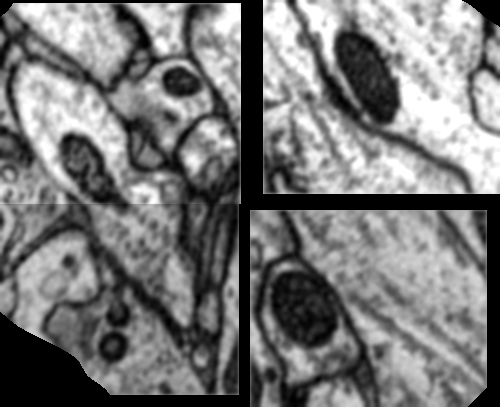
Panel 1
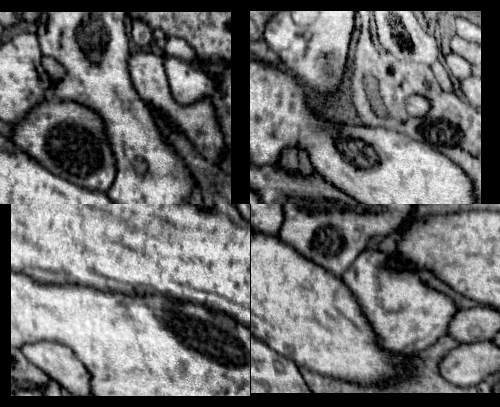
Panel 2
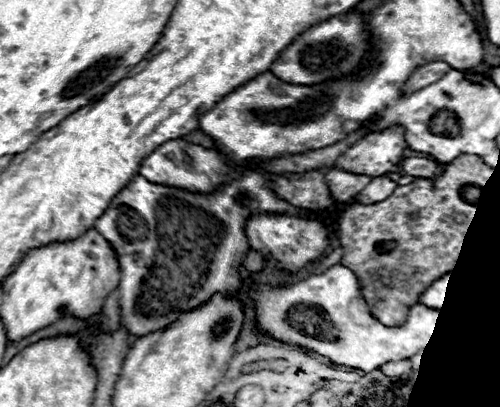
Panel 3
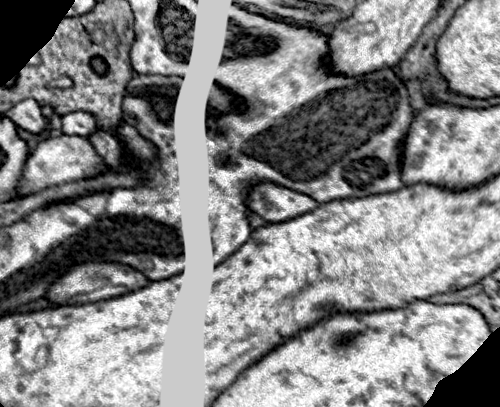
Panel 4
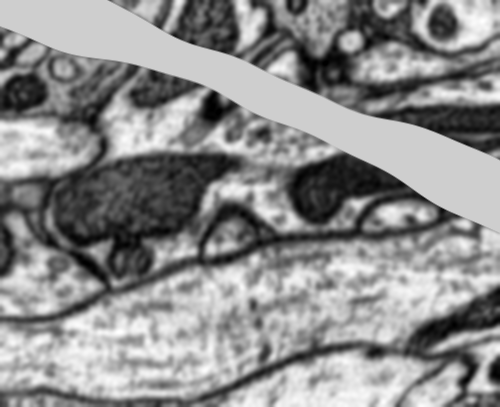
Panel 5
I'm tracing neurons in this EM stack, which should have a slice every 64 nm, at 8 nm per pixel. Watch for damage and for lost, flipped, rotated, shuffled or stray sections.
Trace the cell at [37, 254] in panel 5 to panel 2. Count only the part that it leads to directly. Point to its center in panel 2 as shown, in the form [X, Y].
[409, 315]

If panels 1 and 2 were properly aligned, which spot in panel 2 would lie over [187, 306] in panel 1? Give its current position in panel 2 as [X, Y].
[171, 71]

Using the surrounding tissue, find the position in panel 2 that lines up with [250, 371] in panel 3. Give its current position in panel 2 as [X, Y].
[392, 110]

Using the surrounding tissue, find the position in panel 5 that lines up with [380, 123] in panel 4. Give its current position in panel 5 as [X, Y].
[96, 230]

